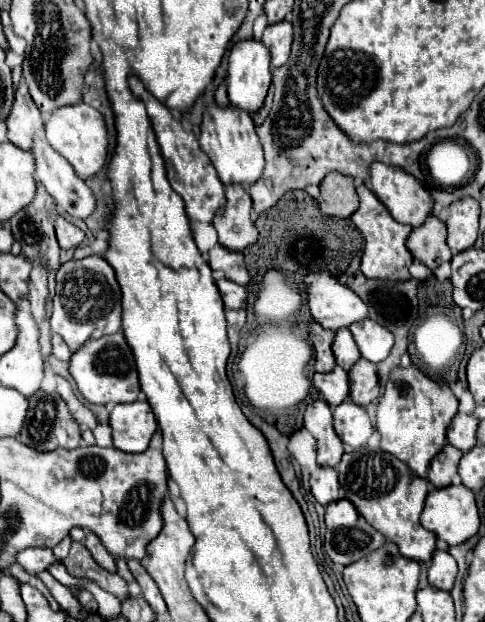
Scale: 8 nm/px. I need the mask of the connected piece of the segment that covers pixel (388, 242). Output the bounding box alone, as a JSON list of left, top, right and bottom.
[352,184,412,280]

